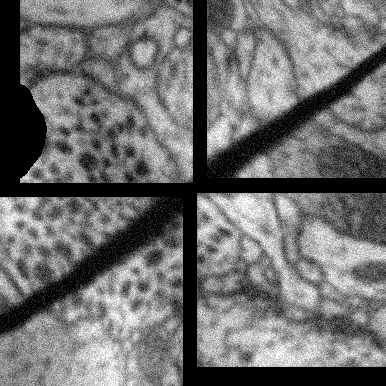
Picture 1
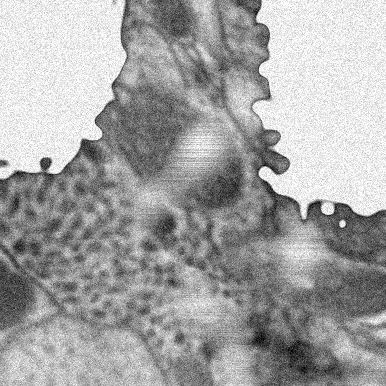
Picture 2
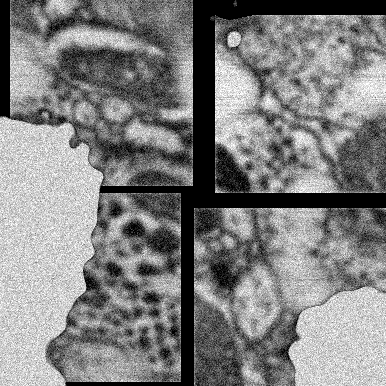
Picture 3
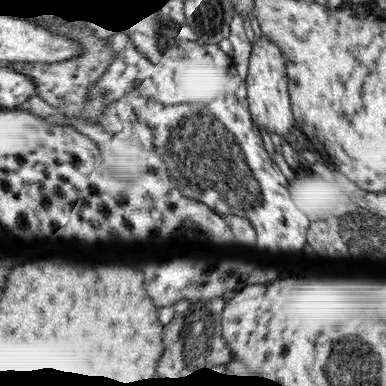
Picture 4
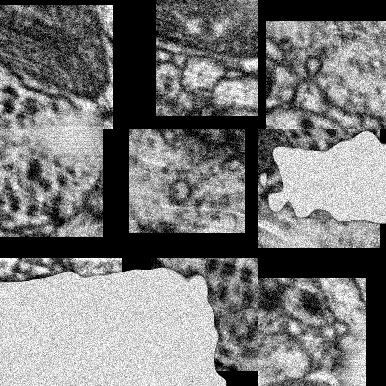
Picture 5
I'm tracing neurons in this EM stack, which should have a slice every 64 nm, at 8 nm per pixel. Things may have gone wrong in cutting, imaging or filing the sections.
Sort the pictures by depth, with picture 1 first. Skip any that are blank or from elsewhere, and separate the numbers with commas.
1, 4, 2, 3, 5

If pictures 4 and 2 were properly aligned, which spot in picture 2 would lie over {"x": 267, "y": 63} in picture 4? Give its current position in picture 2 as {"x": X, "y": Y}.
{"x": 240, "y": 75}

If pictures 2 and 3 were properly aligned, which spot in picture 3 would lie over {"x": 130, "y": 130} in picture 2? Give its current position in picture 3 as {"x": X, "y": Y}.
{"x": 356, "y": 165}

